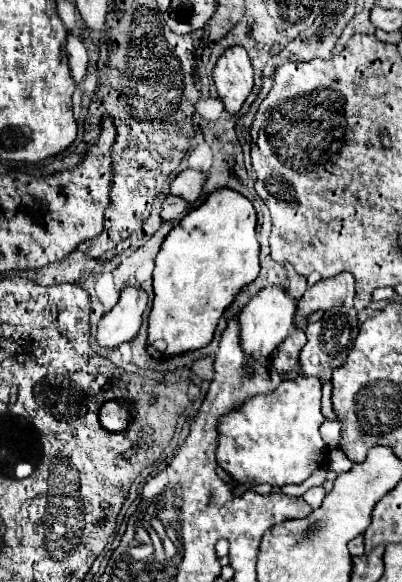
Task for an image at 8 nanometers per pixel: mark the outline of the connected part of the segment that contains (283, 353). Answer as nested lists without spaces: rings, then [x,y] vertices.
[[[294,328],[292,336],[288,336],[288,340],[284,340],[284,344],[280,344],[280,348],[276,350],[276,354],[272,358],[272,366],[276,368],[278,374],[288,374],[298,366],[300,350],[304,344],[306,344],[304,330]]]

